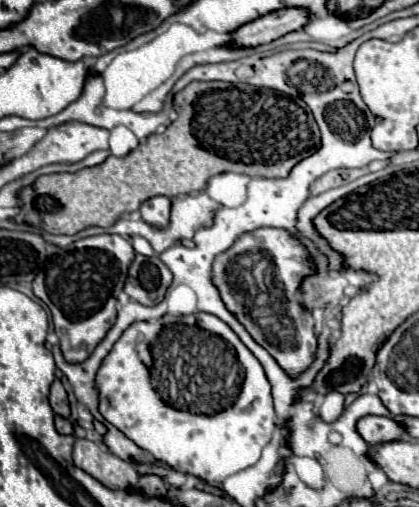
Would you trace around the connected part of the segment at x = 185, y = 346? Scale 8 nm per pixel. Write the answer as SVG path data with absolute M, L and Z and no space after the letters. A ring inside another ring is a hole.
M192 313L182 317L164 315L158 321L132 323L104 357L94 379L94 387L98 389L98 411L108 423L120 429L156 461L194 475L210 485L222 485L226 477L254 467L262 449L270 443L276 431L272 387L262 365L252 357L252 353L248 353L248 347L236 333L210 313ZM146 355L152 357L150 367L144 365ZM250 381L252 399L240 399L240 393Z

